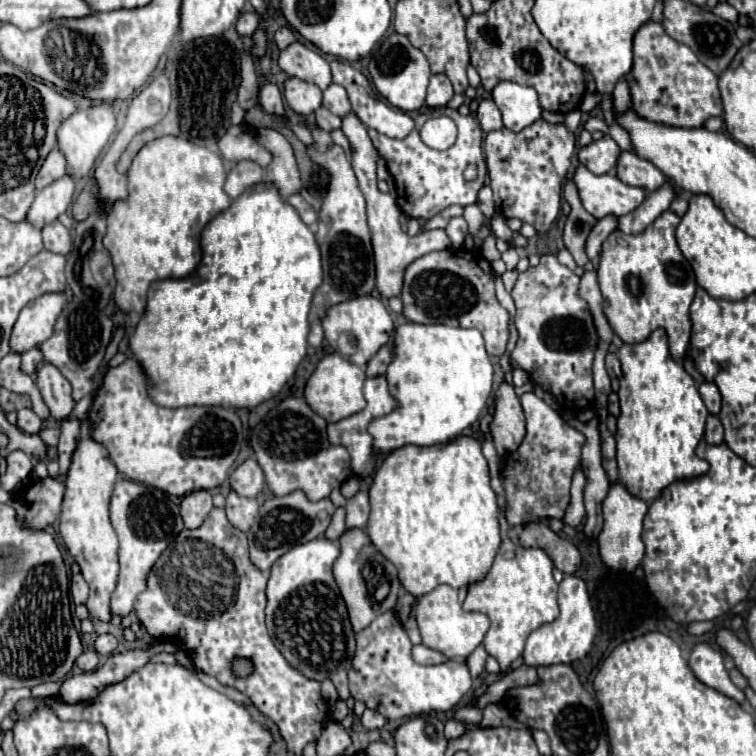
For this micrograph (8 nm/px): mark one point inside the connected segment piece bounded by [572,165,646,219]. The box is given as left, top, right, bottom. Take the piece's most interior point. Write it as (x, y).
(601, 195)

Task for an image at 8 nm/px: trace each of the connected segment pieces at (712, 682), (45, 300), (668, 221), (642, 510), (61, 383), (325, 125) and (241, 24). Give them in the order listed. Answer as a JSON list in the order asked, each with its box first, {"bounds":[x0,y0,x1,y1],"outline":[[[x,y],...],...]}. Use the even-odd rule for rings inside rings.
[{"bounds":[688,643,744,703],"outline":[[[698,643],[692,647],[690,657],[688,657],[688,665],[692,669],[692,673],[708,687],[728,695],[730,699],[744,703],[744,693],[730,681],[728,671],[724,667],[724,657],[718,649],[714,649],[708,643]]]},{"bounds":[10,293,66,353],"outline":[[[44,293],[36,301],[30,301],[20,311],[20,317],[12,329],[10,347],[12,351],[24,353],[40,343],[44,343],[54,329],[56,317],[66,305],[66,293]]]},{"bounds":[598,211,696,361],"outline":[[[664,211],[652,225],[638,235],[614,231],[598,263],[598,283],[604,297],[604,315],[612,331],[624,343],[640,343],[656,329],[666,329],[672,359],[682,361],[690,345],[690,305],[696,293],[696,281],[690,263],[680,253],[674,231],[680,217]]]},{"bounds":[598,483,648,573],"outline":[[[622,483],[610,485],[608,497],[602,503],[604,511],[604,527],[598,537],[598,549],[600,557],[606,567],[614,571],[624,571],[624,573],[634,573],[636,567],[640,565],[644,557],[644,541],[642,541],[642,521],[646,517],[648,505],[636,497],[632,497]]]},{"bounds":[36,361,74,421],"outline":[[[46,361],[38,367],[36,385],[38,385],[42,399],[48,405],[52,417],[62,421],[72,413],[72,409],[74,409],[74,399],[70,395],[72,387],[70,387],[68,379],[54,365],[48,365],[48,361]]]},{"bounds":[314,107,342,133],"outline":[[[320,107],[320,109],[314,113],[314,117],[316,117],[318,127],[320,127],[322,131],[326,131],[326,133],[332,133],[334,129],[340,129],[340,127],[342,127],[342,119],[336,117],[336,115],[332,115],[332,113],[330,113],[328,109],[324,109],[324,107]]]},{"bounds":[236,13,260,35],"outline":[[[242,13],[236,21],[236,29],[240,35],[252,35],[260,25],[260,19],[256,13]]]}]

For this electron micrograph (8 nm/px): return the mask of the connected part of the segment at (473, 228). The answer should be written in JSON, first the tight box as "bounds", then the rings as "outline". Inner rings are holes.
{"bounds":[464,205,484,237],"outline":[[[468,205],[468,207],[464,209],[464,219],[466,219],[466,223],[468,223],[468,233],[470,233],[472,237],[476,237],[478,231],[482,229],[482,225],[484,225],[484,215],[482,215],[480,207],[478,207],[478,205]]]}

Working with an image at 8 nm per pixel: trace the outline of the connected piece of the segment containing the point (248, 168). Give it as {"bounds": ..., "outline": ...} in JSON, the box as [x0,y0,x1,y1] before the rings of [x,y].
{"bounds":[224,161,264,199],"outline":[[[240,161],[234,165],[234,169],[228,173],[224,191],[236,199],[246,187],[260,183],[264,177],[264,171],[254,161]]]}

